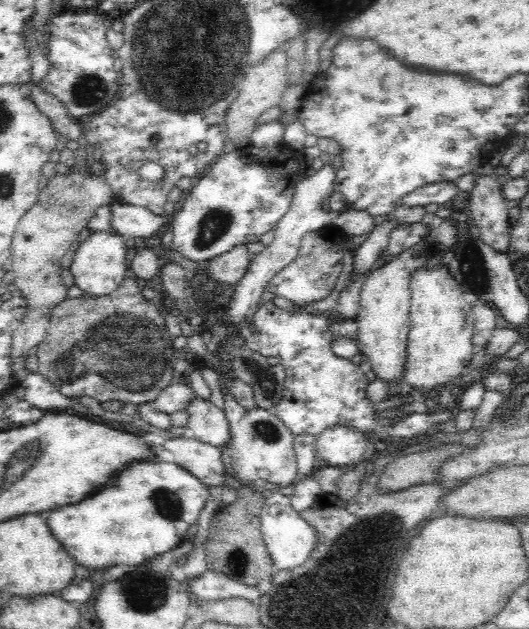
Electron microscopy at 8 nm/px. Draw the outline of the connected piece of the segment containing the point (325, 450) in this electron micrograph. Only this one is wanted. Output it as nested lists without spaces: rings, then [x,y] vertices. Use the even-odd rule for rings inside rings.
[[[334,425],[317,436],[318,455],[329,465],[352,465],[366,453],[367,437],[344,425]]]

